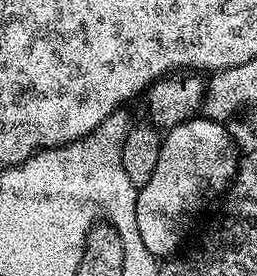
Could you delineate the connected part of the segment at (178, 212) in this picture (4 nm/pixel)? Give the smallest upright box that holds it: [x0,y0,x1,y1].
[135,115,241,259]

